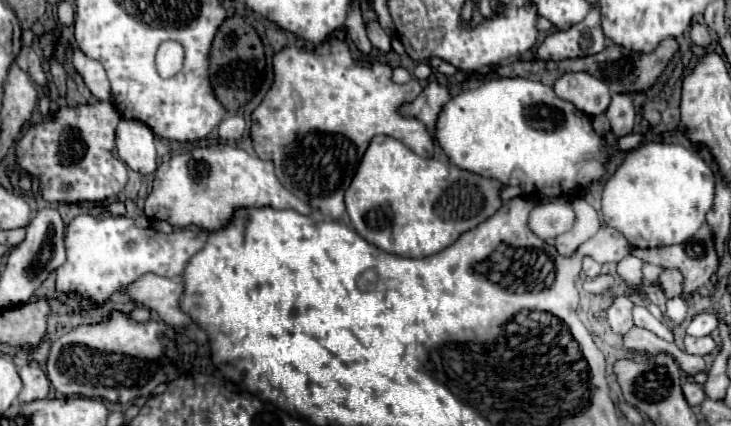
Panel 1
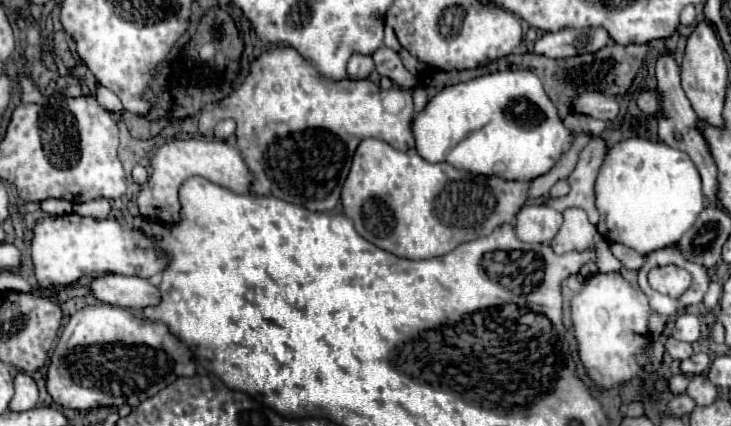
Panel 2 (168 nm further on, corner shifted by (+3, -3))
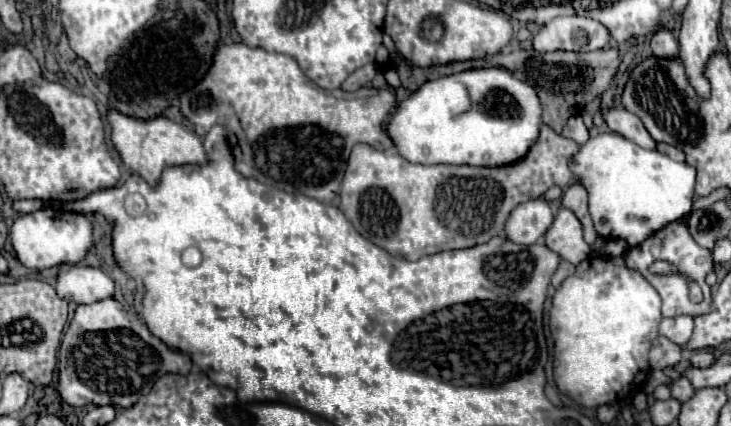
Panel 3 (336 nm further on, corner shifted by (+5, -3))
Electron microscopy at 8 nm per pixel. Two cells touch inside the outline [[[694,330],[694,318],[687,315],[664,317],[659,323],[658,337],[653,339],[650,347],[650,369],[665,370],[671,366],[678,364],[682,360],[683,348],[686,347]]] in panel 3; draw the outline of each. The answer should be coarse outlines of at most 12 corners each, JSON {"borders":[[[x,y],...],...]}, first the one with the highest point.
{"borders":[[[664,317],[658,335],[682,348],[694,330],[694,318]],[[658,335],[650,347],[650,369],[665,370],[682,360],[683,348]]]}

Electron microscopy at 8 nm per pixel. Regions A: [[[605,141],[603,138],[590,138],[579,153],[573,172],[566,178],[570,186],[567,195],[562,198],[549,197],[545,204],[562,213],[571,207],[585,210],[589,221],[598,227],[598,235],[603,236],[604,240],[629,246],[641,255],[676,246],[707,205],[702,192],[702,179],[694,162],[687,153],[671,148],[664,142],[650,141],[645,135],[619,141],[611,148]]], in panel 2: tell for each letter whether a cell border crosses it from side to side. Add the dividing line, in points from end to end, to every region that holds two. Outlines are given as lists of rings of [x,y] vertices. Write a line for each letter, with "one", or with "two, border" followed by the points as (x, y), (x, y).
A: two, border (609, 147), (604, 155), (594, 184), (595, 204), (599, 215), (598, 226)

